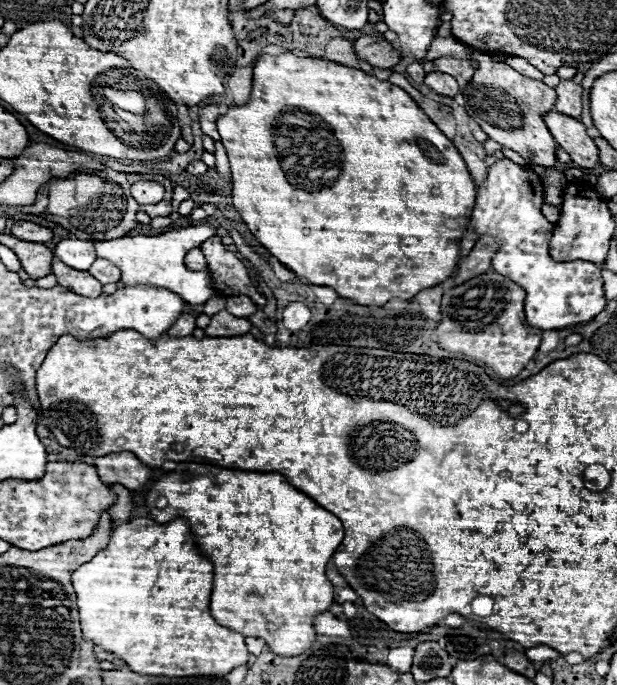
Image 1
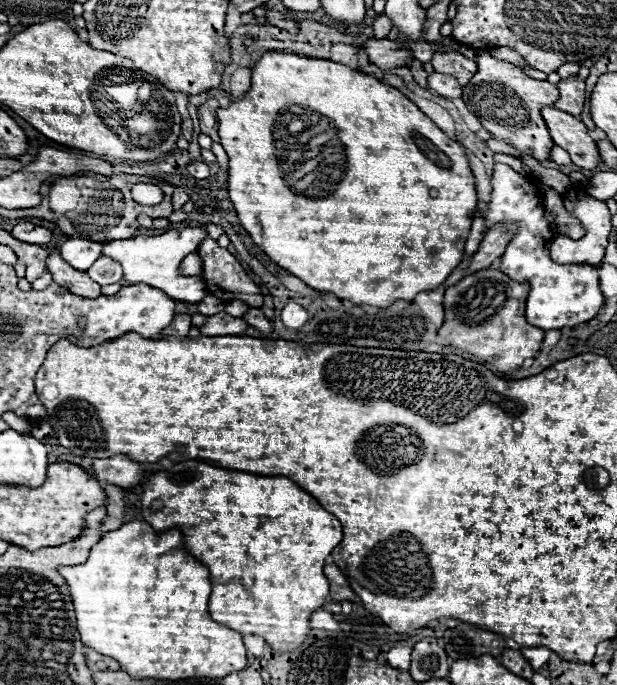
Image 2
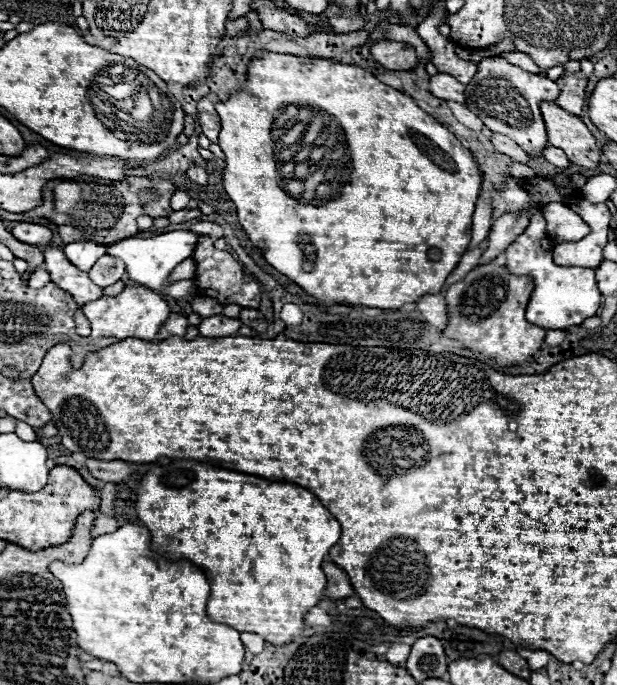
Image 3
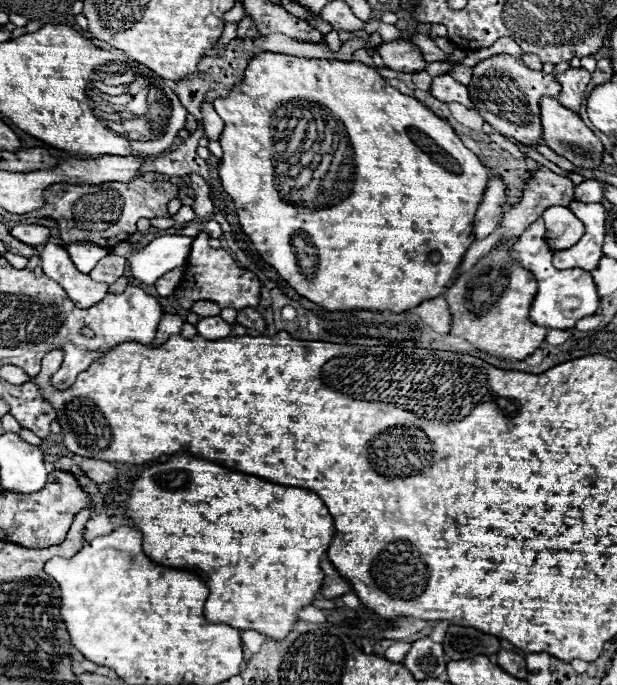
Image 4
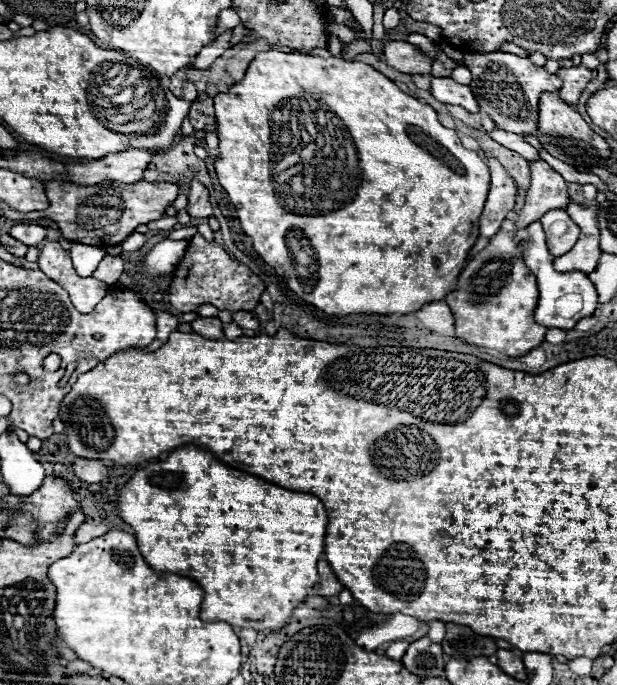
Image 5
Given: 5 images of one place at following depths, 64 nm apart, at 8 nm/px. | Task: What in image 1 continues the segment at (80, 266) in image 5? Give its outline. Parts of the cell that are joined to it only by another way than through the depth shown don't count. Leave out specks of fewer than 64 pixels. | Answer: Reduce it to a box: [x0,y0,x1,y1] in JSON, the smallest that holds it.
[54,238,96,272]

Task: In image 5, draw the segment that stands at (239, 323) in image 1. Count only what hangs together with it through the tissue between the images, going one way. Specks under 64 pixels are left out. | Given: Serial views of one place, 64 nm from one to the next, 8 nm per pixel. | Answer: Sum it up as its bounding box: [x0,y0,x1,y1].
[192,318,224,338]

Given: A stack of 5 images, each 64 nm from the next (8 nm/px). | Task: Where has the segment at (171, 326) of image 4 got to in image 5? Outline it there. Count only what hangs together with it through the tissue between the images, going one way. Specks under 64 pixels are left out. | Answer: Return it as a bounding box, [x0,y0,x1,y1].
[150,310,178,352]

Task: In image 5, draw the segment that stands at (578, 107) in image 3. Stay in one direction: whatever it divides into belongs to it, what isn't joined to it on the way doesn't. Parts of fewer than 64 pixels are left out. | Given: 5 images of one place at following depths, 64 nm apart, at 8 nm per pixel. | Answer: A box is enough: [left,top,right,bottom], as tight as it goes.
[556,64,592,104]

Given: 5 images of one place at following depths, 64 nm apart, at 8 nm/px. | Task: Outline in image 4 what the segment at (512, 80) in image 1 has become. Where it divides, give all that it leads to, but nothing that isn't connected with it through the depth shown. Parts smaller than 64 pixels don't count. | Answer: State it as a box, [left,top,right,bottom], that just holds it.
[468,54,560,146]

